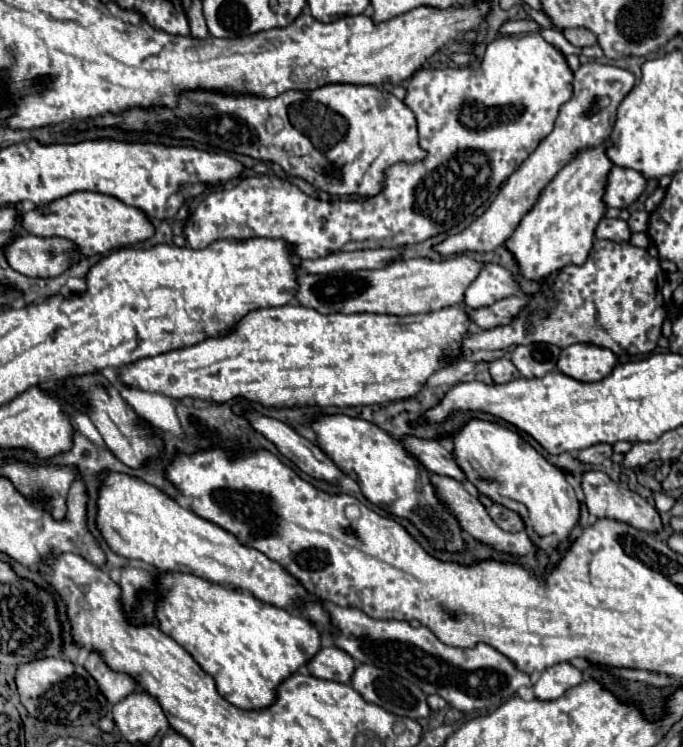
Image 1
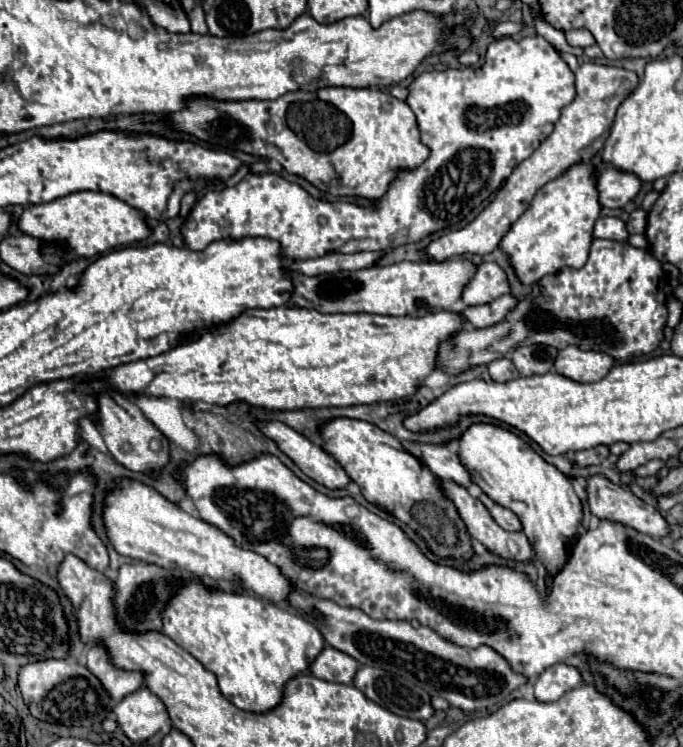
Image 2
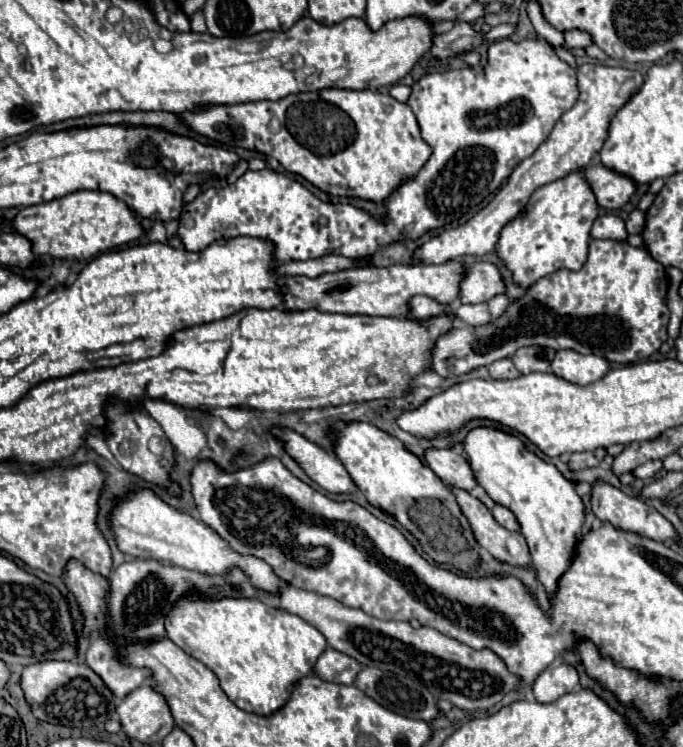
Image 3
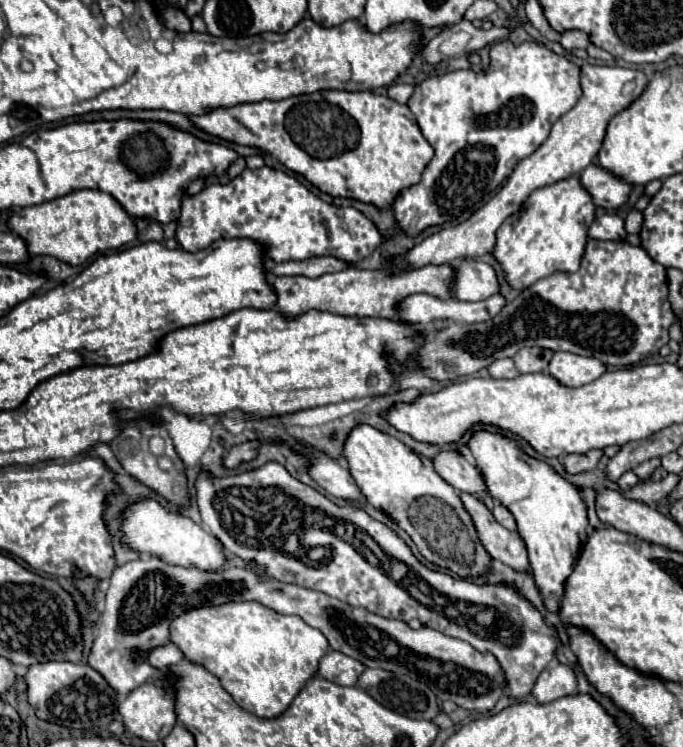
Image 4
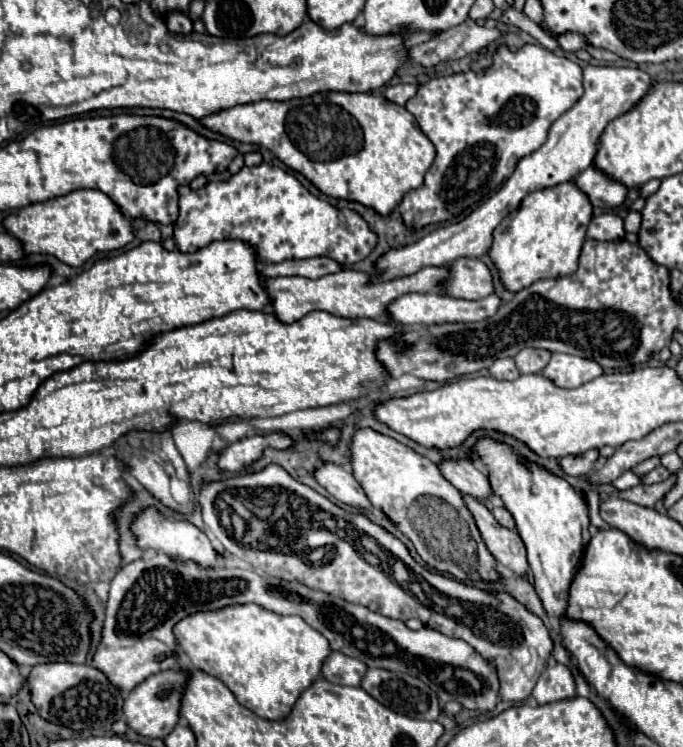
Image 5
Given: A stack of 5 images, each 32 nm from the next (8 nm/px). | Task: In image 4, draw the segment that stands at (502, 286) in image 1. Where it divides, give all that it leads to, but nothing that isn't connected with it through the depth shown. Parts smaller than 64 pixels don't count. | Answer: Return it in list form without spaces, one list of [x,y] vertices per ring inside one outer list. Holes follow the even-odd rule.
[[[460,260],[456,264],[454,292],[458,300],[480,302],[500,292],[496,270],[480,260]]]

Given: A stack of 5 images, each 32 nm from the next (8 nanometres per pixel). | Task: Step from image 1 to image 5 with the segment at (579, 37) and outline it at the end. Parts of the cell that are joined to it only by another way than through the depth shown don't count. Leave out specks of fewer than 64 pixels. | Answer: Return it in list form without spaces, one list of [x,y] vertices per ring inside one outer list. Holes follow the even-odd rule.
[[[564,32],[564,34],[560,34],[558,42],[564,52],[576,52],[580,48],[588,48],[588,40],[578,32]]]

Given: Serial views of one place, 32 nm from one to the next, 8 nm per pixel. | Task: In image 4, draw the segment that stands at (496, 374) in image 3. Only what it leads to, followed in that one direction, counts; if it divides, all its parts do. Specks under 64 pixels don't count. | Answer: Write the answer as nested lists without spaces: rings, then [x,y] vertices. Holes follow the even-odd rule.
[[[502,358],[502,360],[492,362],[488,372],[490,372],[492,378],[516,378],[516,376],[520,376],[520,372],[516,370],[512,358]]]

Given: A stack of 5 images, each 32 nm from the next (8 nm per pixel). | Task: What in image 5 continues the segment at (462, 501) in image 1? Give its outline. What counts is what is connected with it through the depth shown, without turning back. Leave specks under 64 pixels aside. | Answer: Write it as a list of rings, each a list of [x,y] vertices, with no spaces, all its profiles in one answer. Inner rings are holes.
[[[464,496],[464,502],[468,510],[472,512],[476,526],[482,534],[482,540],[490,554],[508,566],[514,574],[518,576],[528,576],[528,560],[526,560],[526,548],[522,538],[518,536],[516,530],[508,530],[496,522],[492,512],[476,498]]]

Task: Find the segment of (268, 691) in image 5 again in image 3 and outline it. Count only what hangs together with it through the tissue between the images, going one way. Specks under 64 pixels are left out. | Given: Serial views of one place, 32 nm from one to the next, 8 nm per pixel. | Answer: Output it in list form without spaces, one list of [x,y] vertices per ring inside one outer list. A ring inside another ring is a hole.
[[[184,596],[168,612],[164,626],[174,644],[218,676],[220,688],[238,708],[260,716],[282,708],[290,698],[292,684],[312,674],[312,668],[316,676],[336,684],[354,684],[362,670],[350,656],[326,648],[326,638],[304,618],[256,598],[224,596],[224,600],[204,600],[204,596]]]

